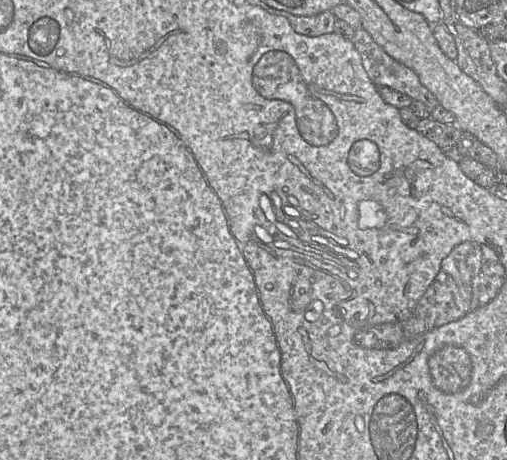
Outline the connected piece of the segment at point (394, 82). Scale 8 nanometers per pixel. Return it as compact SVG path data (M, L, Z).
M363 27L355 30L352 42L361 55L366 72L378 88L384 86L404 93L412 99L423 102L430 112L440 104L434 94L421 83L415 71L388 55Z

